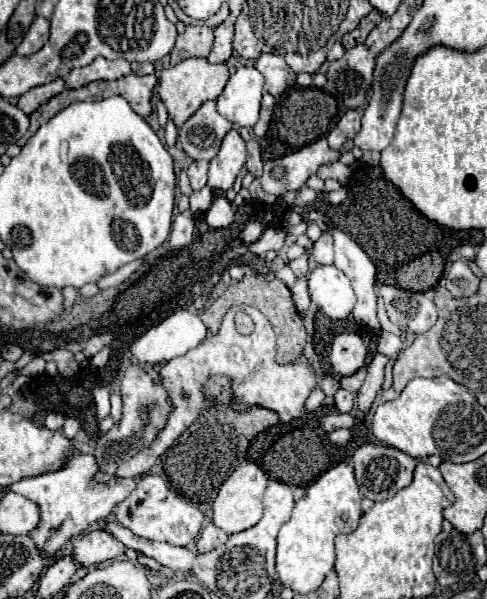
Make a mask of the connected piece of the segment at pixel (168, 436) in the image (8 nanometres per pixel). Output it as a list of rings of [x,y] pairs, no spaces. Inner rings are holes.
[[[234,306],[226,312],[220,330],[212,336],[208,336],[200,346],[188,350],[188,354],[180,356],[180,358],[172,358],[170,362],[166,362],[160,370],[160,384],[166,388],[168,392],[168,402],[172,404],[172,412],[168,414],[168,422],[164,426],[164,430],[160,430],[160,434],[156,436],[156,440],[140,450],[138,454],[134,454],[128,462],[124,462],[118,472],[114,476],[110,474],[96,474],[98,482],[108,482],[112,478],[132,478],[138,474],[146,474],[158,456],[162,456],[172,442],[192,424],[196,422],[196,418],[200,416],[202,410],[206,410],[208,406],[214,406],[212,400],[204,398],[204,382],[208,382],[208,378],[212,378],[214,374],[226,374],[230,378],[232,384],[232,392],[234,392],[234,400],[232,400],[232,408],[234,410],[248,410],[252,406],[264,406],[268,410],[274,410],[280,416],[280,422],[290,422],[294,418],[298,418],[304,412],[304,402],[308,398],[308,394],[314,390],[316,386],[316,376],[310,364],[290,364],[290,366],[282,366],[276,362],[274,356],[276,350],[276,340],[274,340],[274,330],[270,326],[270,322],[264,318],[264,314],[256,308],[250,306]],[[236,312],[246,312],[252,322],[254,322],[254,332],[250,336],[240,336],[234,328],[234,316]],[[188,392],[188,398],[184,398],[182,394]]]

